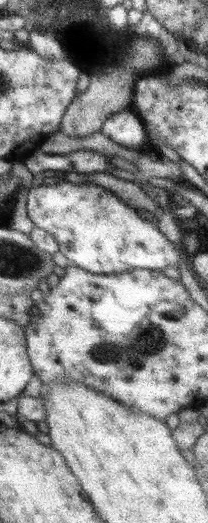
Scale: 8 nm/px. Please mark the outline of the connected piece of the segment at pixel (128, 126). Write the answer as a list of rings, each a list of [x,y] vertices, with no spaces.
[[[126,110],[108,115],[99,132],[108,136],[112,142],[132,150],[138,149],[148,141],[139,116]]]

